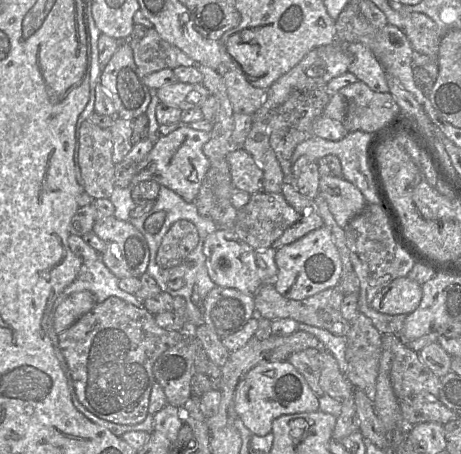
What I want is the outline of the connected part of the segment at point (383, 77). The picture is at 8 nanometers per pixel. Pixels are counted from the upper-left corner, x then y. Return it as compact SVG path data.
M362 43L346 44L346 51L352 57L352 63L349 66L348 72L354 74L359 81L364 82L375 92L389 92L387 74L373 52L366 45Z

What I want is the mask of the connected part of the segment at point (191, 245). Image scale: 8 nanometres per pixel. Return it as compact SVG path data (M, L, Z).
M178 220L164 235L156 255L156 263L162 269L180 265L196 248L199 241L195 225L188 220Z

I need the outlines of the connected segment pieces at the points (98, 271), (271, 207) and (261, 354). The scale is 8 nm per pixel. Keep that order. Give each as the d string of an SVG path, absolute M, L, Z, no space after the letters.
M101 258L83 262L77 278L58 296L57 304L73 293L89 291L94 296L96 304L104 302L109 297L118 297L135 307L143 307L135 295L121 290L118 282L119 279L105 266Z
M264 191L252 194L249 202L236 211L233 231L255 251L272 247L274 241L300 219L298 214L285 200L282 193Z
M297 330L286 336L271 335L269 338L260 340L252 337L242 348L230 352L226 363L221 368L221 401L216 415L207 419L207 426L210 431L233 425L238 417L235 411L235 391L245 375L260 362L287 361L288 357L308 348L321 348L320 341L306 331Z

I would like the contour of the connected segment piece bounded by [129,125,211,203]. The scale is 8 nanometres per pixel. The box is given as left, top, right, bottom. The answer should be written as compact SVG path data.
M182 125L170 134L157 139L152 150L137 164L130 188L145 181L155 181L177 193L185 202L194 203L202 182L210 170L210 161L203 153L203 146L210 133Z

